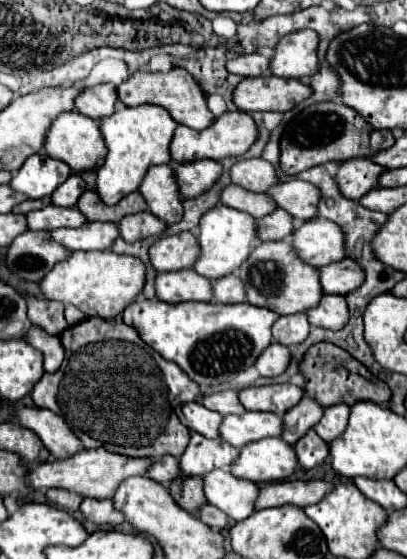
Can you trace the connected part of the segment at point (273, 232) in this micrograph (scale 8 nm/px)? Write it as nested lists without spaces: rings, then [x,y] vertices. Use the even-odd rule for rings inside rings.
[[[277,209],[273,215],[267,215],[267,219],[259,219],[257,229],[261,241],[281,241],[293,233],[293,217],[287,211]]]

